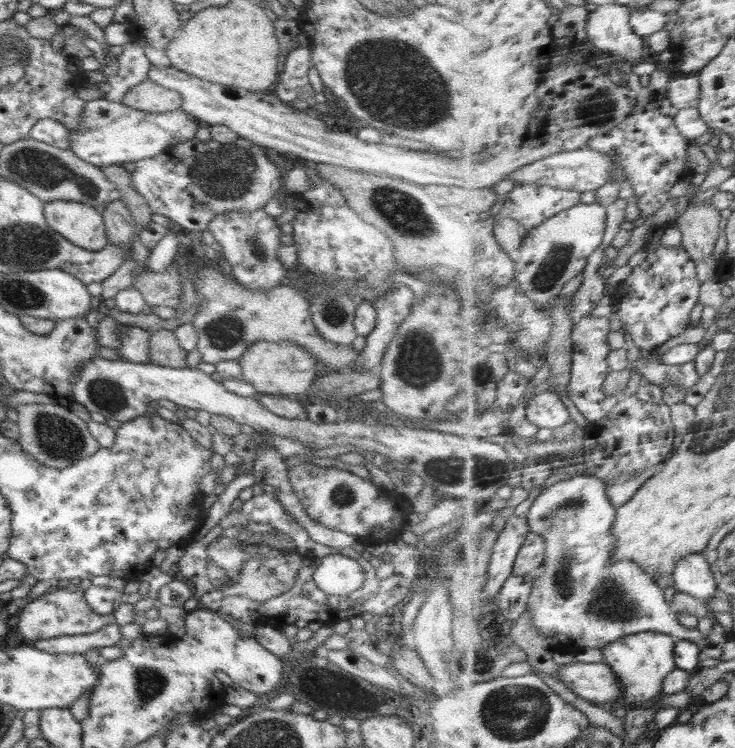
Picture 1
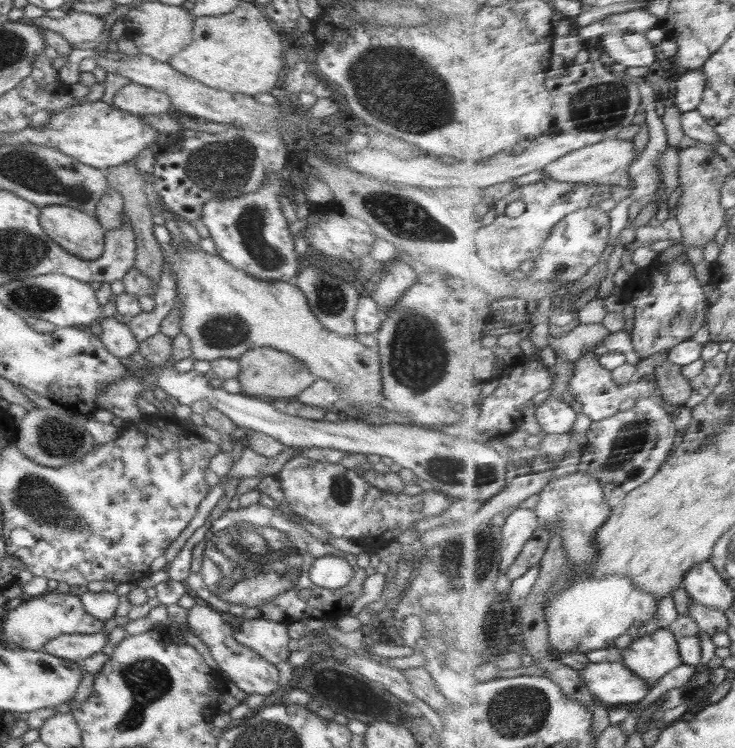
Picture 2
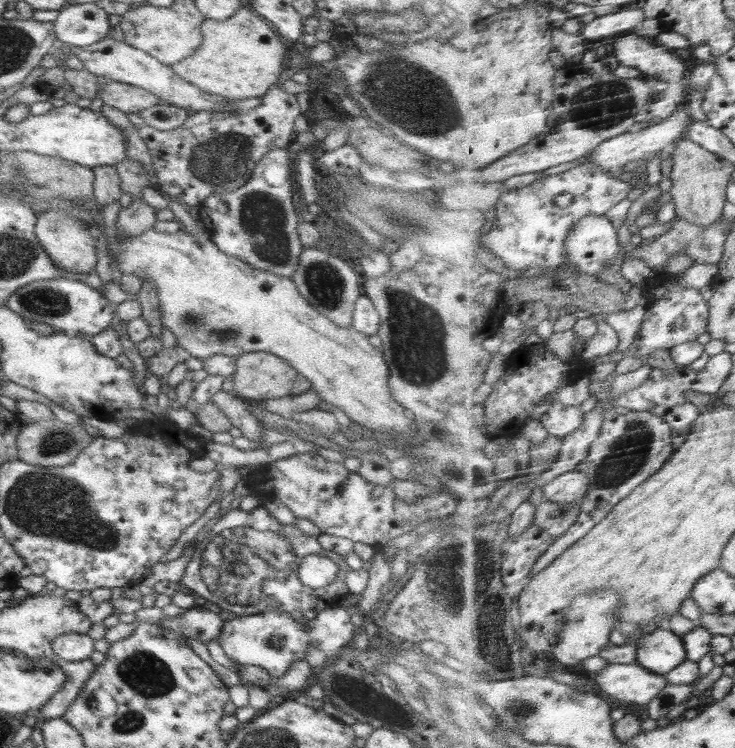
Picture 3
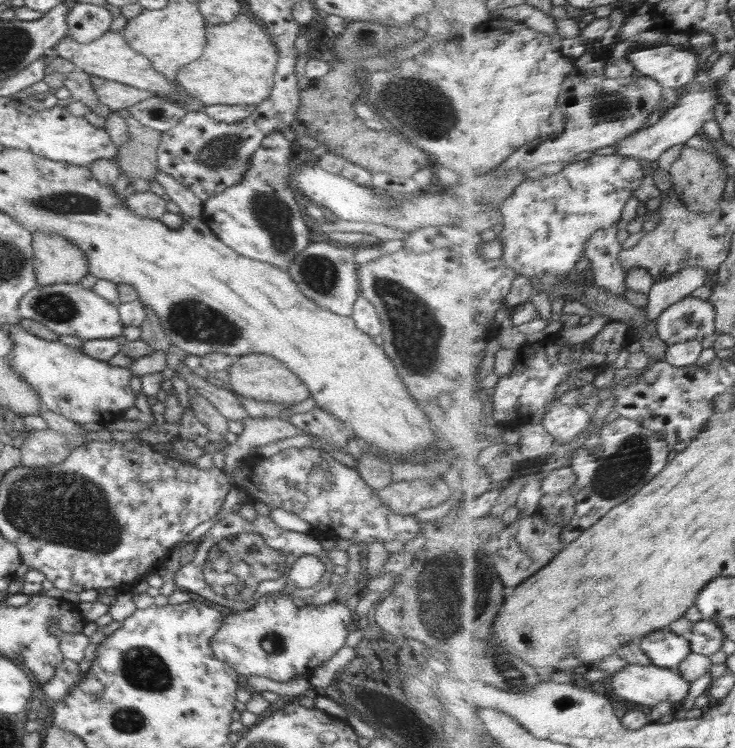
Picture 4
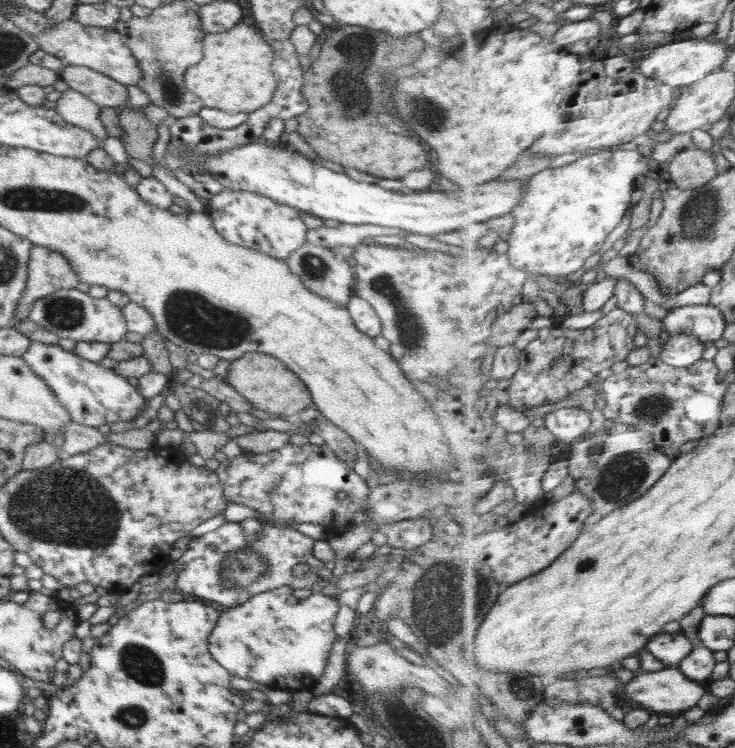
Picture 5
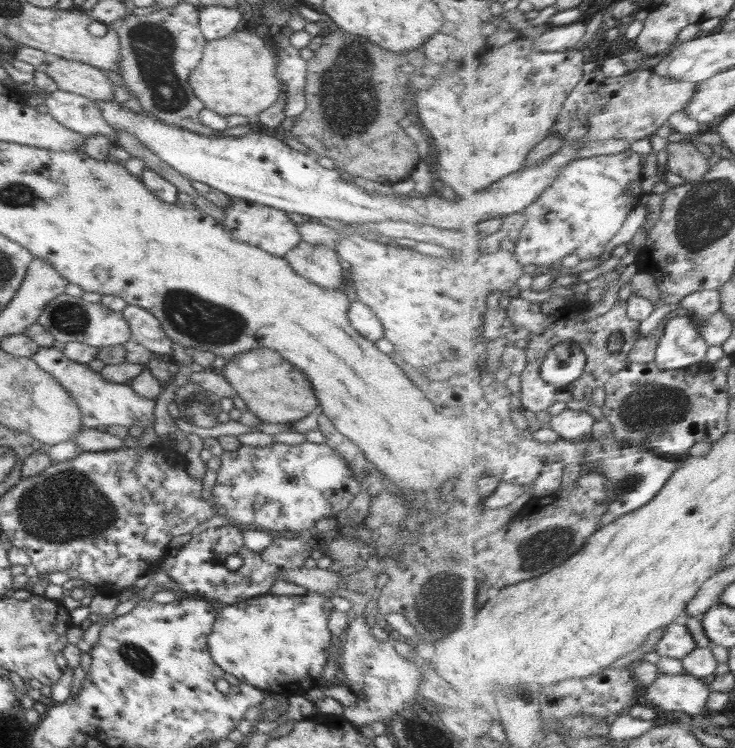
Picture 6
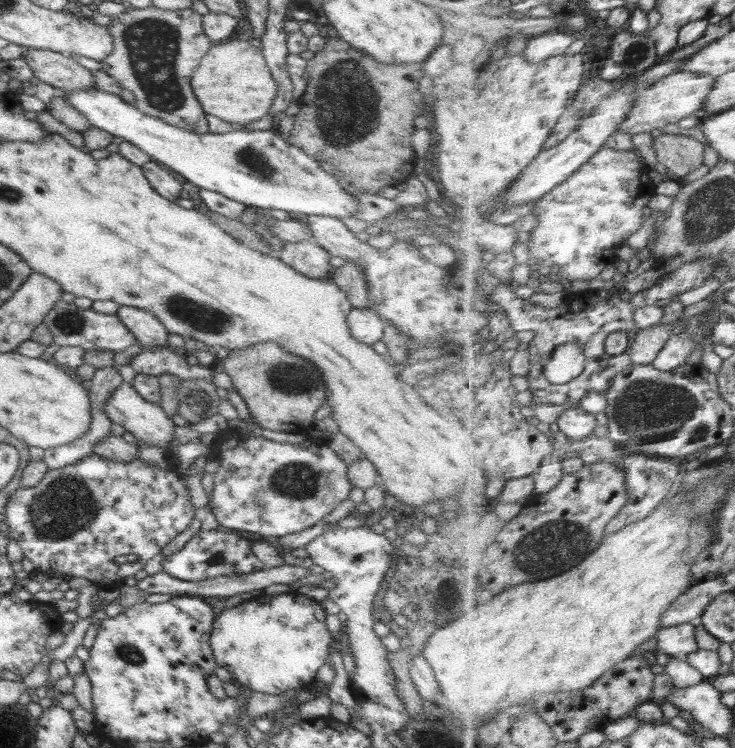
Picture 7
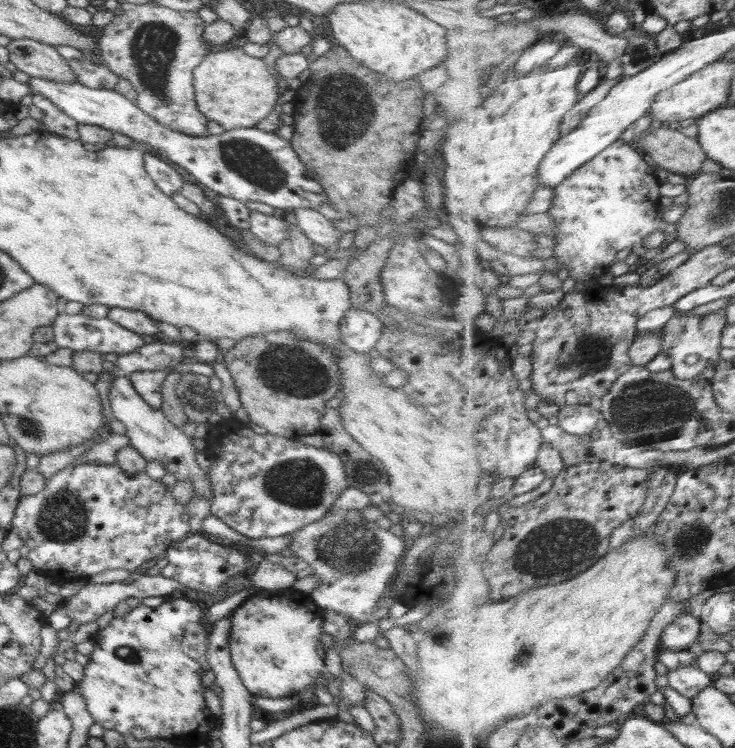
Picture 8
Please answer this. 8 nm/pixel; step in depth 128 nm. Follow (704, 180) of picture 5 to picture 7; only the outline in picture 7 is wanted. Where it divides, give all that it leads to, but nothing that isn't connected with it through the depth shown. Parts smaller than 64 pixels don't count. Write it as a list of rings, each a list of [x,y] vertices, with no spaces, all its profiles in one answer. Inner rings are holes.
[[[665,134],[661,135],[654,141],[654,147],[657,152],[658,161],[663,163],[675,178],[688,176],[703,168],[704,154],[706,154],[706,143],[700,142],[696,138],[687,135]]]

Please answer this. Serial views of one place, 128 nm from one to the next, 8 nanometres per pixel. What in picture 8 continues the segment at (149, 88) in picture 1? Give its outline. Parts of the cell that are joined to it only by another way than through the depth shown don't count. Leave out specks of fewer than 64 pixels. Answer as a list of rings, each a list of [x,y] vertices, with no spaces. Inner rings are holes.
[[[24,38],[10,40],[10,44],[5,48],[9,55],[9,62],[30,77],[58,82],[74,83],[76,81],[76,76],[70,70],[68,62],[58,54],[55,47],[38,40]]]

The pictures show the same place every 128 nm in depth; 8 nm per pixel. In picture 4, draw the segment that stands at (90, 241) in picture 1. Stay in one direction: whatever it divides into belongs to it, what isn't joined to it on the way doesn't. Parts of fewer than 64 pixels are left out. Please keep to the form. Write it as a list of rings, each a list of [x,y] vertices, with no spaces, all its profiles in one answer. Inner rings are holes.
[[[31,233],[37,286],[79,284],[88,274],[88,258],[58,234]]]

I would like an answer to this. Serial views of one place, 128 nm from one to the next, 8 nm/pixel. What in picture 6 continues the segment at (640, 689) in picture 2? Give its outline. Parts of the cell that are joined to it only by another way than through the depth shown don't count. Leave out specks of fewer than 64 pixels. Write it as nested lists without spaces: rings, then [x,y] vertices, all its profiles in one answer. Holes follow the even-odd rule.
[[[661,673],[656,682],[650,686],[646,686],[644,690],[642,690],[642,693],[644,693],[648,704],[654,705],[656,708],[662,708],[662,710],[668,712],[681,710],[690,717],[698,718],[702,716],[712,717],[716,714],[716,712],[708,707],[713,691],[711,684],[706,684],[704,680],[696,676]]]

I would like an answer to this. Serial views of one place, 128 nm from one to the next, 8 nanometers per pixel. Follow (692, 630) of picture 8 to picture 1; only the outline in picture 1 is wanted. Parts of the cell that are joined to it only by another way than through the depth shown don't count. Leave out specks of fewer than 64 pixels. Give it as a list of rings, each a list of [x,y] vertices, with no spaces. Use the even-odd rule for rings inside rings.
[[[648,631],[630,635],[624,639],[608,644],[604,648],[604,661],[614,667],[621,676],[624,687],[624,701],[631,706],[641,707],[650,700],[664,696],[666,678],[678,668],[678,639],[660,631]]]

